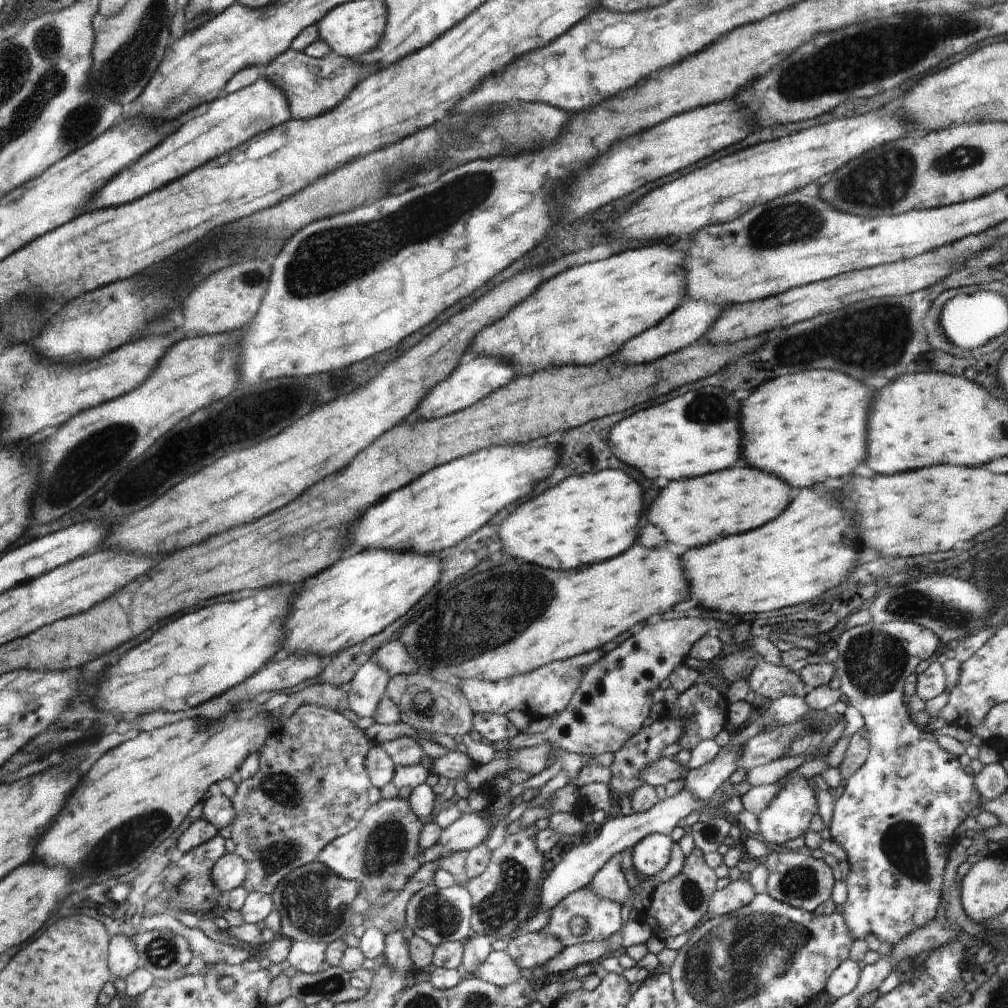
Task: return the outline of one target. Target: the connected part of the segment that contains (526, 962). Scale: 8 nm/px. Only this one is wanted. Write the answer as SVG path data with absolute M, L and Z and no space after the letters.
M530 932L524 936L514 936L507 940L507 952L518 968L529 969L543 967L546 962L550 962L554 956L564 950L564 944L556 939L556 936L541 932Z

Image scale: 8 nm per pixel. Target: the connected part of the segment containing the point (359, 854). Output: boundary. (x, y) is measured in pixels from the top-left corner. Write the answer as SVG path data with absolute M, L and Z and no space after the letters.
M401 797L382 799L366 810L360 824L348 834L330 842L316 858L340 878L355 881L359 892L352 902L353 912L364 915L376 898L395 891L410 880L425 862L419 838L424 828L410 807L409 800Z

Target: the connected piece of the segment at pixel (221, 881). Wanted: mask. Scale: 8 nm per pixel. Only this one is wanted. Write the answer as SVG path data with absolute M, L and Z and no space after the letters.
M226 853L213 868L213 880L221 892L230 892L241 887L247 872L246 862L238 854Z

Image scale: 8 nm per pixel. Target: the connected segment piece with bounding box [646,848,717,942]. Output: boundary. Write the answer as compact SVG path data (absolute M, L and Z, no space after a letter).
M694 848L685 858L682 872L651 892L651 905L646 908L646 926L650 928L651 936L665 942L670 937L696 929L708 917L709 903L717 890L716 882L715 870L706 865L702 850Z

